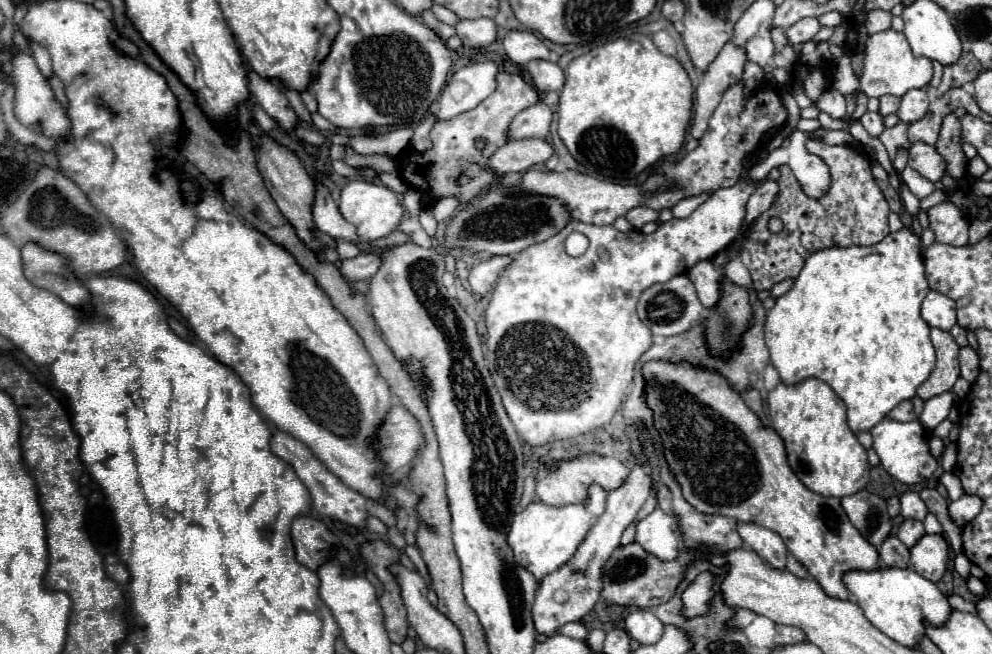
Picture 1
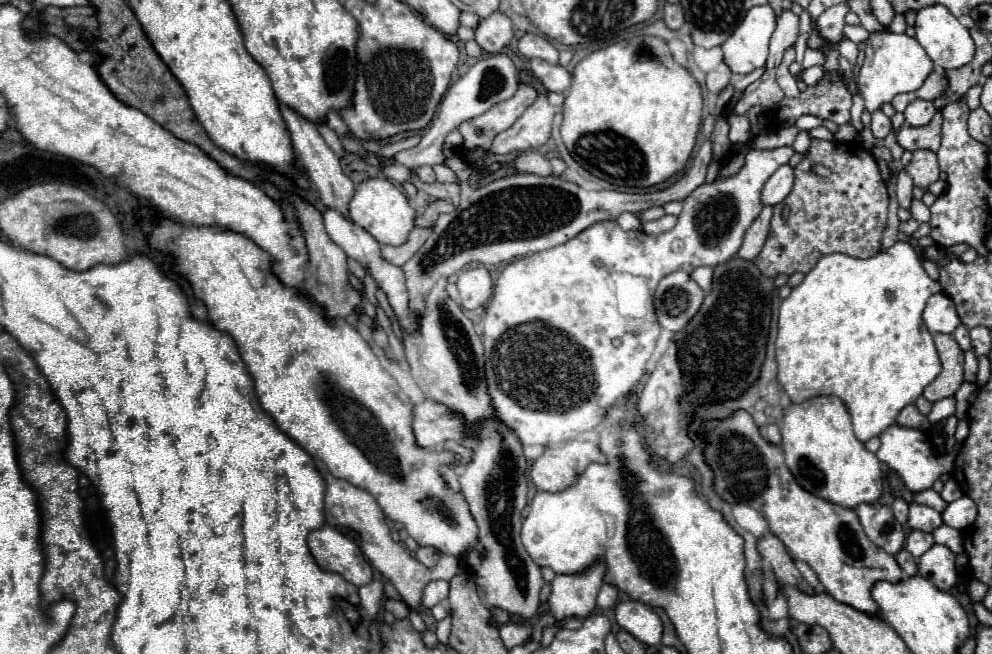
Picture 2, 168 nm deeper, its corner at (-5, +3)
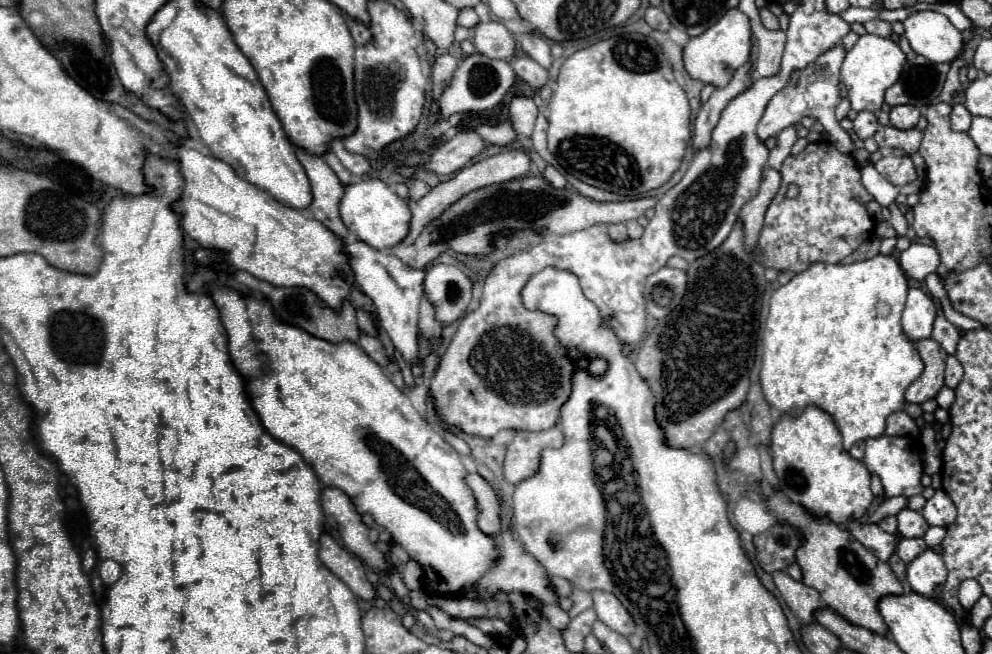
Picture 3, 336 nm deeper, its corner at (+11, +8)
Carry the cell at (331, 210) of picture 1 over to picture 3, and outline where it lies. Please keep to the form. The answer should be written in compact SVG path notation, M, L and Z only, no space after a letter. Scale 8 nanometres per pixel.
M364 242L346 244L344 252L350 256L350 266L354 270L358 286L362 288L364 294L368 294L374 300L380 324L392 338L404 362L408 366L422 364L418 356L418 306L424 290L424 270L410 268L402 264L396 256L380 252L376 248L368 248L368 244Z

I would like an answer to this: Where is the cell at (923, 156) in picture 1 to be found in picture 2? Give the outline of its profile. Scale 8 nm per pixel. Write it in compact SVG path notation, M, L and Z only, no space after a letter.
M916 149L912 151L912 161L906 165L908 173L914 179L914 185L926 189L940 177L940 167L936 161L936 153L930 149Z

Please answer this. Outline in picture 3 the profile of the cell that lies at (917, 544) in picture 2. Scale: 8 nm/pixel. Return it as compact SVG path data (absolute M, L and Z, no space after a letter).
M902 538L902 540L898 542L896 554L900 556L902 562L910 564L916 556L920 556L920 554L926 552L926 550L928 550L928 546L926 546L926 542L924 542L922 538Z

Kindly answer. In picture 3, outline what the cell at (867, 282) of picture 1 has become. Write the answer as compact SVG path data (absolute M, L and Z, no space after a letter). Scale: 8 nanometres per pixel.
M876 256L854 264L812 264L780 286L770 298L770 314L764 330L760 386L768 404L788 416L800 416L810 404L818 406L836 422L846 450L854 442L882 436L886 418L904 408L906 388L924 370L916 346L900 326L906 292L908 280L892 256Z

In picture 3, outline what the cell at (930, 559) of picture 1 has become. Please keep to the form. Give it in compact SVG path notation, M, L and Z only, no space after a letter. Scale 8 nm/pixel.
M926 550L908 564L908 584L916 594L926 598L940 598L948 570L938 552Z

